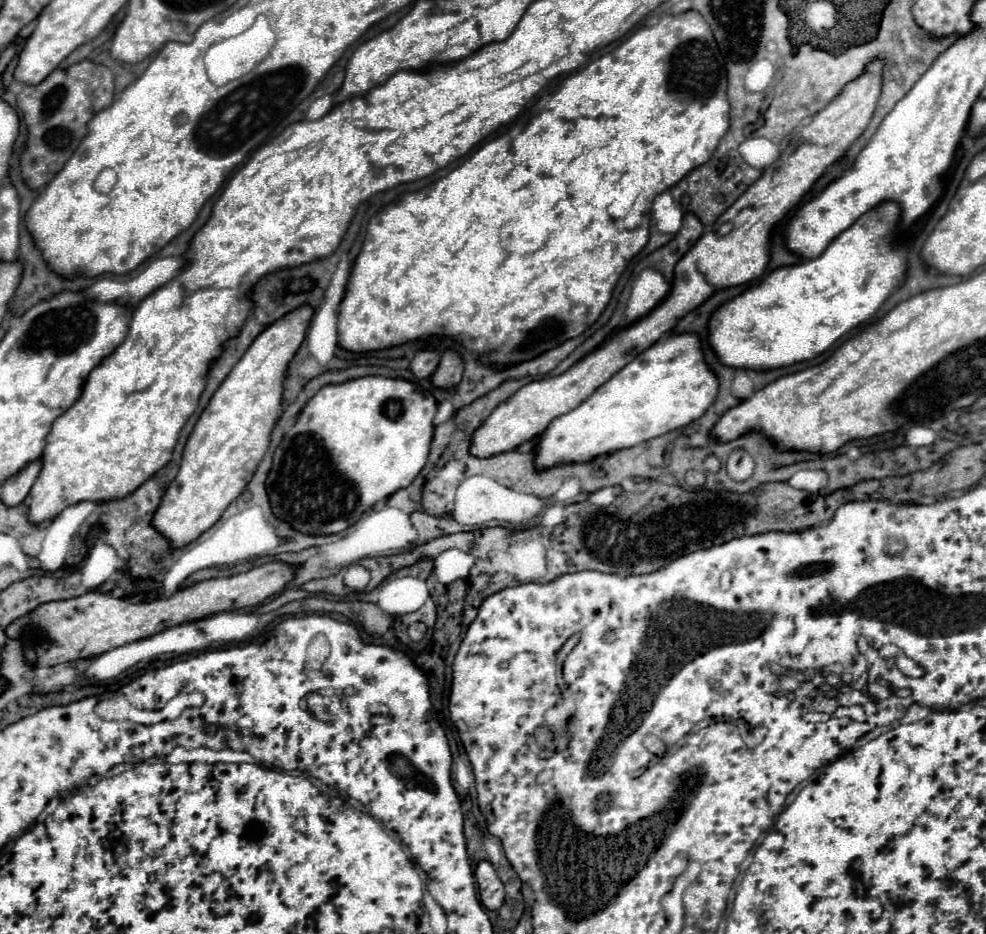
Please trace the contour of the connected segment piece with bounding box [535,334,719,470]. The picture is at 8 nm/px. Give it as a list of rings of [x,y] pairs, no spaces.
[[[673,334],[655,342],[633,362],[599,386],[575,410],[557,416],[537,440],[537,468],[589,462],[597,456],[633,448],[677,430],[705,414],[717,396],[717,378],[707,368],[695,334]]]

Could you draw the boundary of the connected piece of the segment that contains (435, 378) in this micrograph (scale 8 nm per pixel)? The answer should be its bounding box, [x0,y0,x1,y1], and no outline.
[431,352,463,388]

